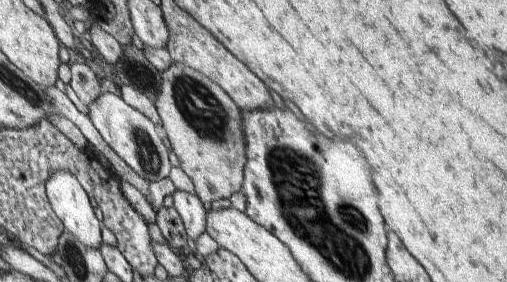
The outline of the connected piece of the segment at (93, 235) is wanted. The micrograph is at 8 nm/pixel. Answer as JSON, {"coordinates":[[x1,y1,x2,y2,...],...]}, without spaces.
{"coordinates":[[62,170,52,172,47,182,47,195,65,230,71,231,84,245,99,249,101,222,75,175]]}

